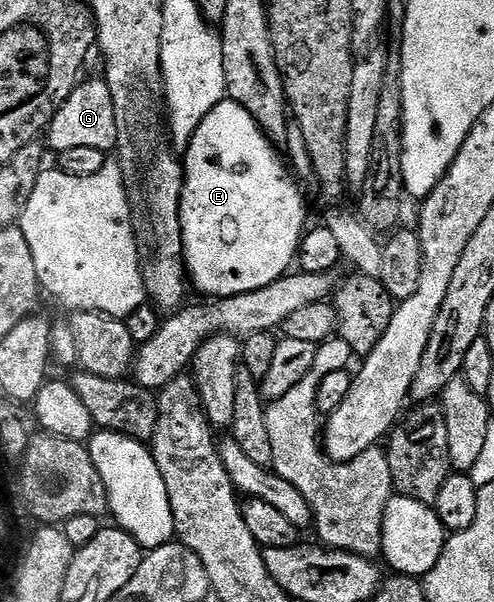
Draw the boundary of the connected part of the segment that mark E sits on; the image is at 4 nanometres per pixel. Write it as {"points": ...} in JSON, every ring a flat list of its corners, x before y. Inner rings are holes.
{"points":[[229,98,219,102,203,118,185,148,182,200,178,203,178,213,180,214,180,226,182,227,182,259,185,271,188,273,192,284,194,280,195,286,206,295,203,296,206,298,235,296,252,290,260,290,264,286,272,286,272,282,276,282,281,276,285,276,291,271,298,255,298,243,302,240,304,229,307,227,306,204,302,201,302,192,298,189,297,182,290,177,290,172,286,169,285,162,278,157,279,149,268,139,265,132,262,131,262,127,254,121,252,114,248,114,248,110,244,110,244,106,240,106,235,100]]}

